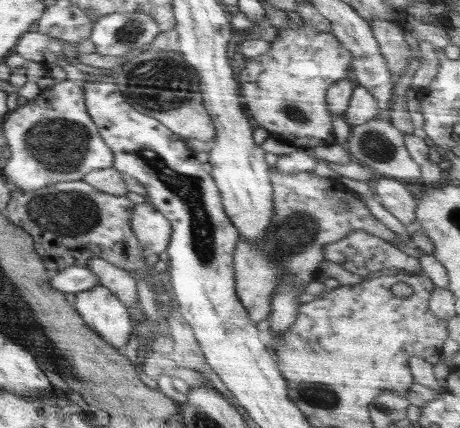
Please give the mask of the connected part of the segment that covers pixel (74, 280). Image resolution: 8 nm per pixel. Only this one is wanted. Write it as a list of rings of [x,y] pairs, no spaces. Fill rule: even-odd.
[[[72,266],[55,273],[48,281],[52,288],[64,293],[80,293],[98,285],[98,276],[88,266]]]

